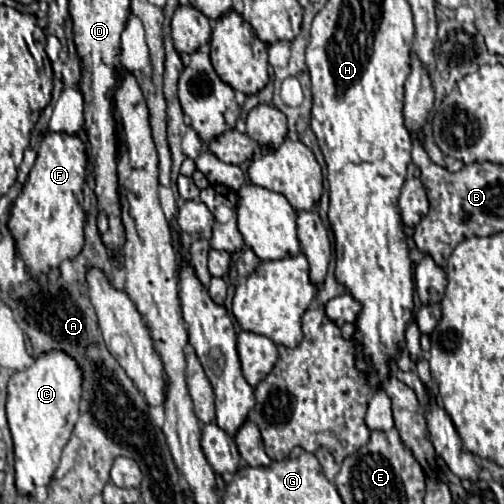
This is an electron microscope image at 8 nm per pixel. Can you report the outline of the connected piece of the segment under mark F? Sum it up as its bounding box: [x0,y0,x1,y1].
[8,132,86,276]

